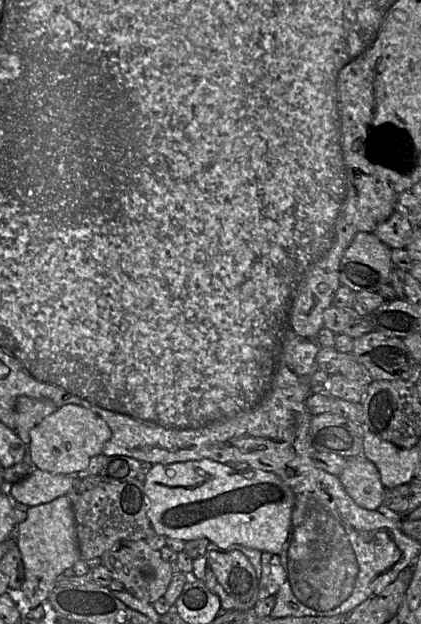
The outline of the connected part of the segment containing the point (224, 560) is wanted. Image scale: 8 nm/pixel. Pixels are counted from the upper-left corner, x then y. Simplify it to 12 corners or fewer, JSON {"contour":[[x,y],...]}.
{"contour":[[238,550],[210,551],[208,567],[239,602],[257,596],[259,580]]}

